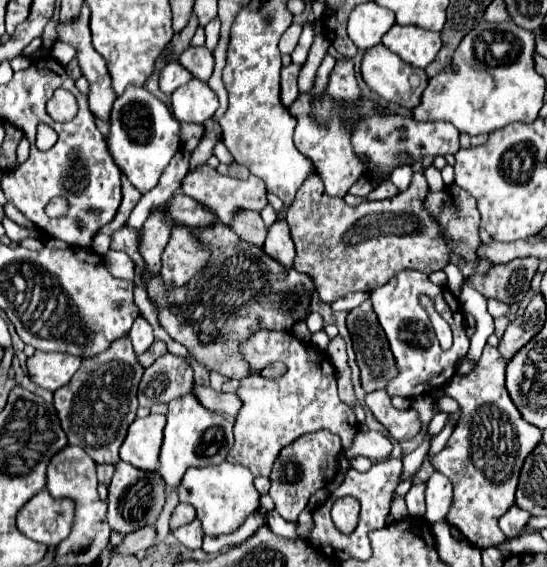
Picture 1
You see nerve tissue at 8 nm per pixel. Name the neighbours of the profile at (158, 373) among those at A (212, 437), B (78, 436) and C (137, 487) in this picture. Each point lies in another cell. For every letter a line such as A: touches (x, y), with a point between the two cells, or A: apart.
A: touches (178, 398)
B: touches (137, 390)
C: apart

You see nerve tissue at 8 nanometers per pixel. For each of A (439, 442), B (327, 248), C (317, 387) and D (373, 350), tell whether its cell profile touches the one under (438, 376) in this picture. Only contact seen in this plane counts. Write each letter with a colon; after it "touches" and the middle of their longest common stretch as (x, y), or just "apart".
A: apart
B: touches (399, 273)
C: apart
D: touches (387, 340)

